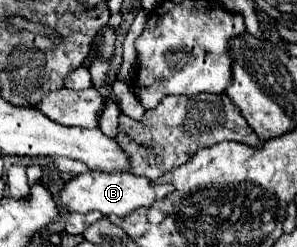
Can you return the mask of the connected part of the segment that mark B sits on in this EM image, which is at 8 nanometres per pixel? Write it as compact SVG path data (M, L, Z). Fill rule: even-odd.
M92 171L92 173L82 173L82 175L70 179L64 185L60 199L68 211L78 211L78 213L100 211L102 215L128 215L128 211L134 211L136 207L162 199L164 195L172 193L172 189L174 189L172 185L154 185L148 177L140 177L140 175L132 175L132 173Z

